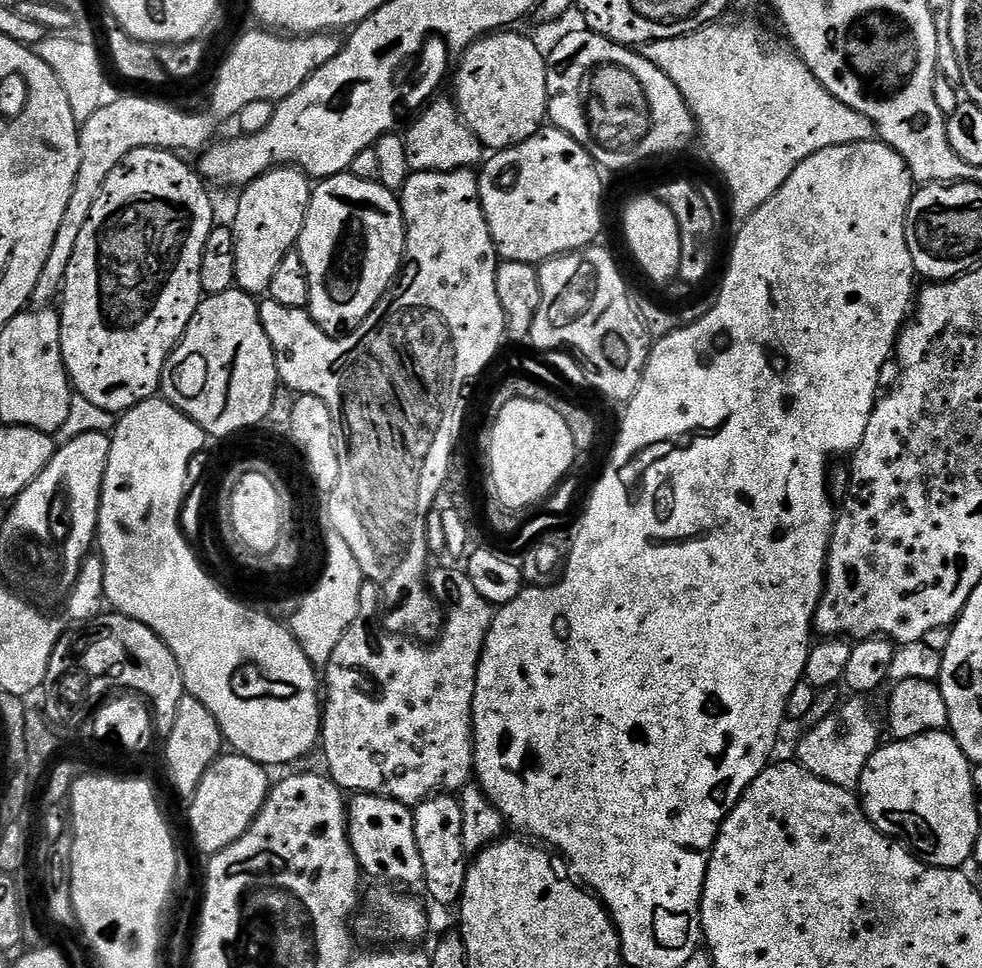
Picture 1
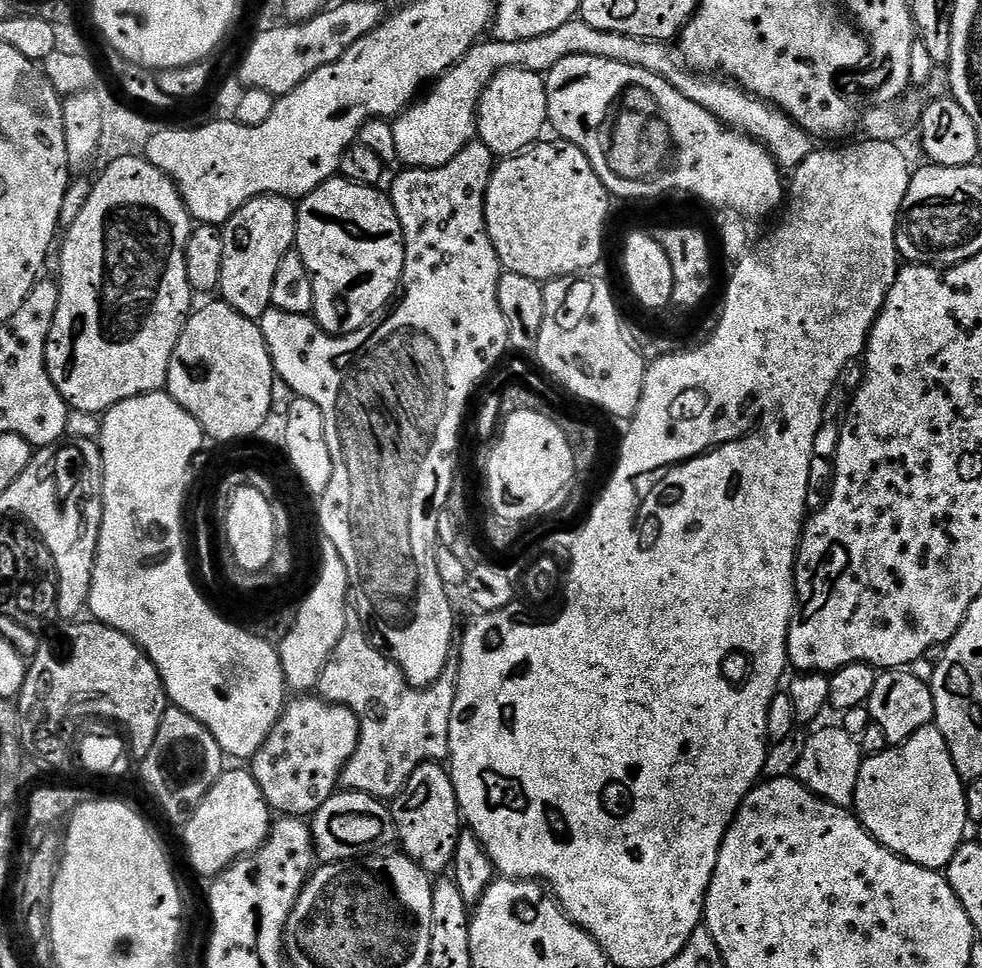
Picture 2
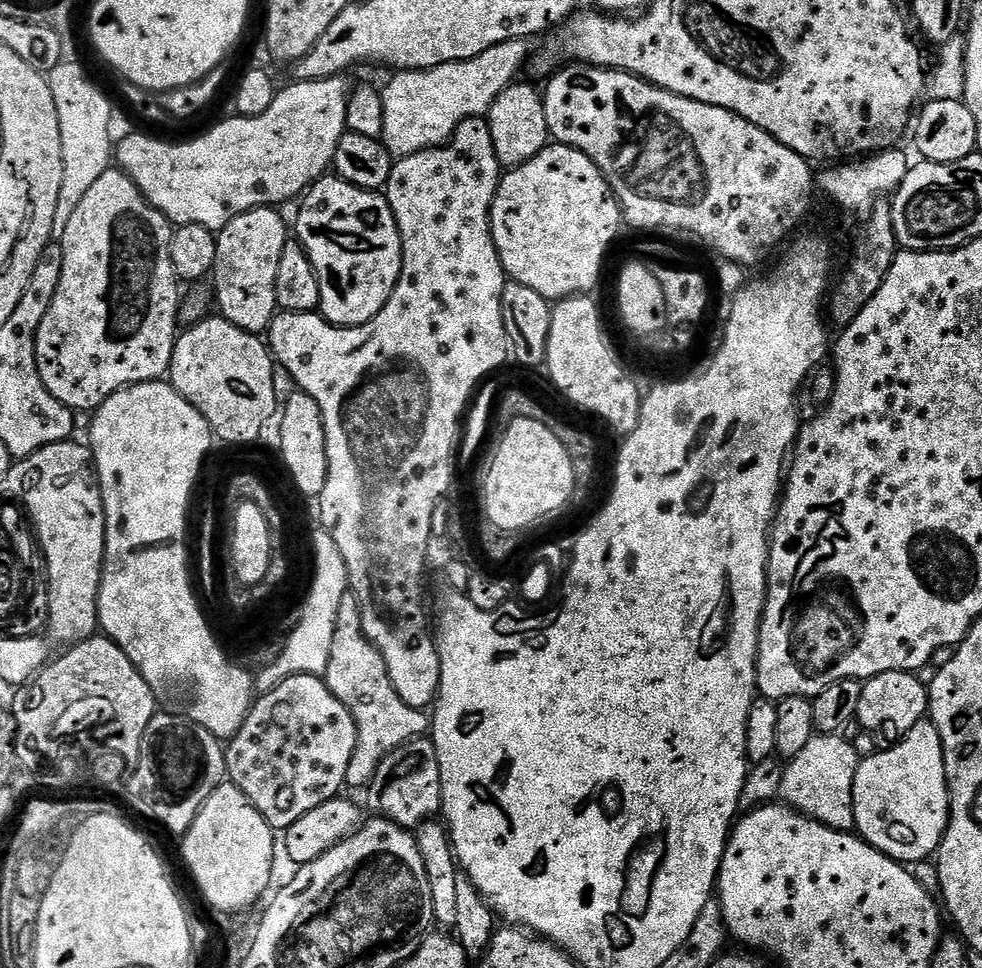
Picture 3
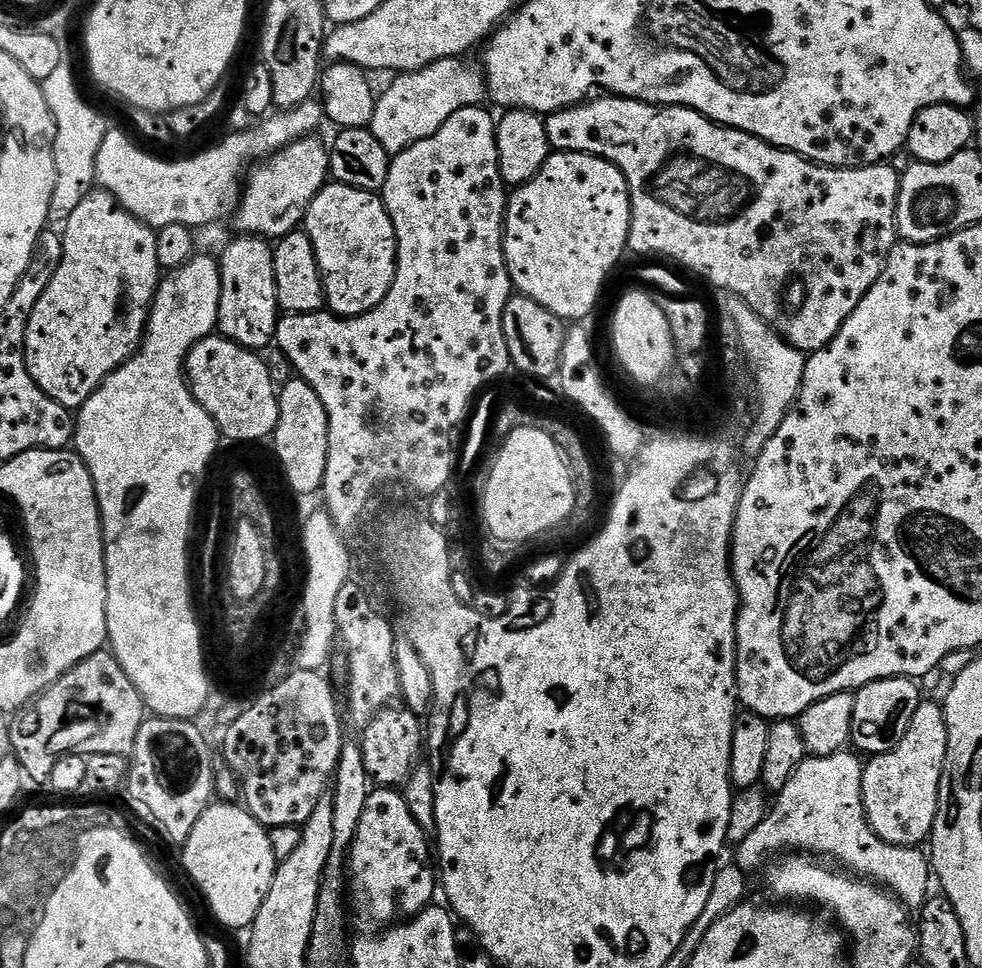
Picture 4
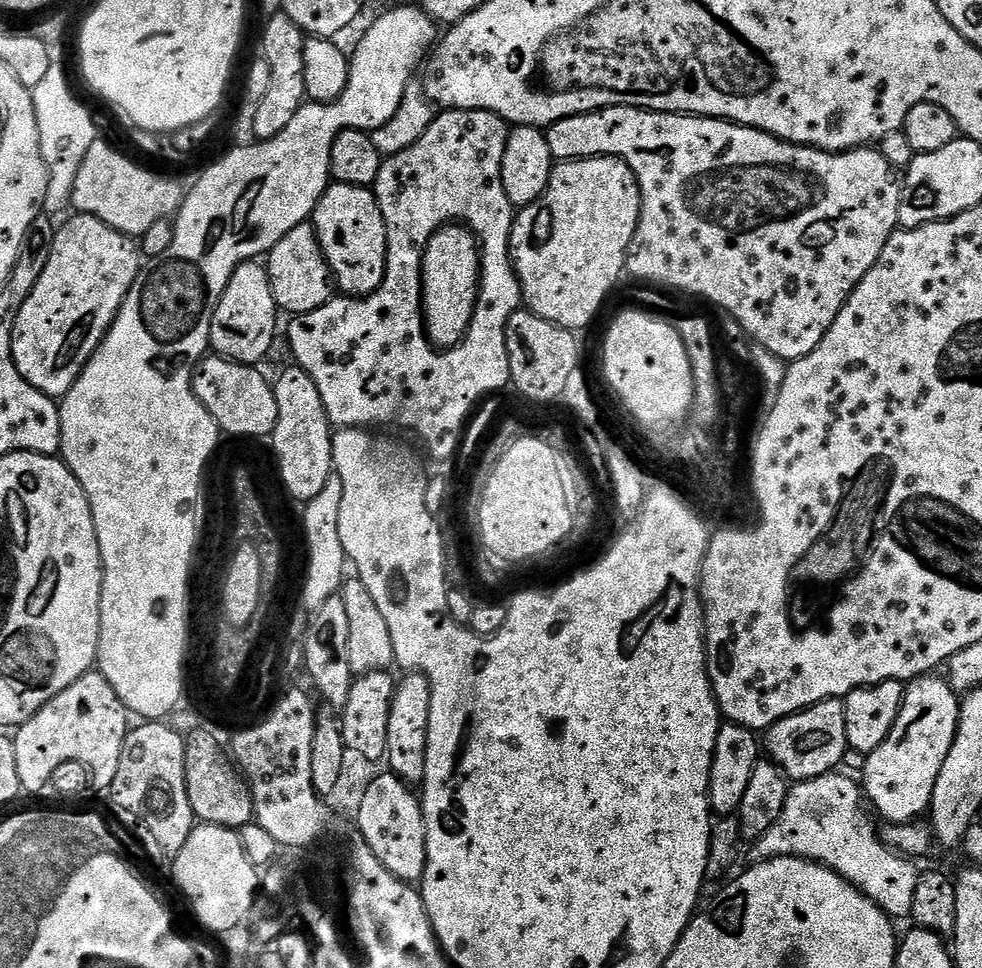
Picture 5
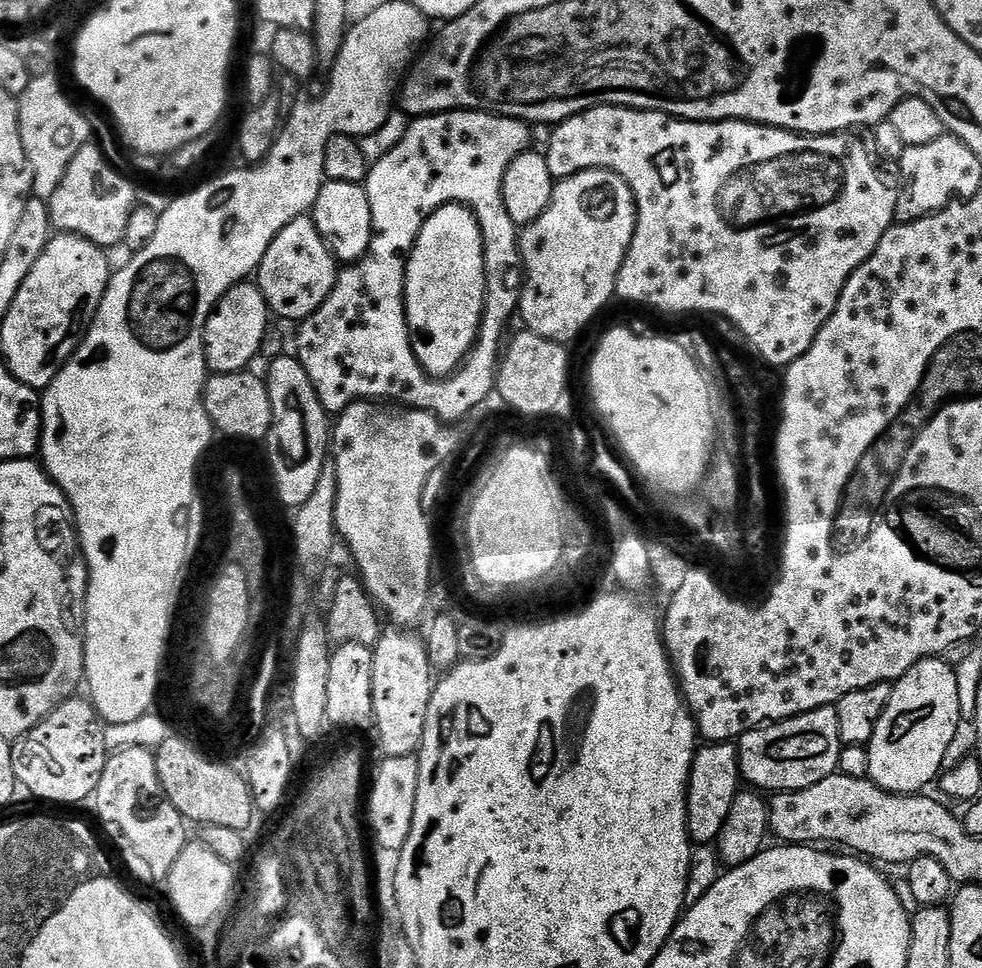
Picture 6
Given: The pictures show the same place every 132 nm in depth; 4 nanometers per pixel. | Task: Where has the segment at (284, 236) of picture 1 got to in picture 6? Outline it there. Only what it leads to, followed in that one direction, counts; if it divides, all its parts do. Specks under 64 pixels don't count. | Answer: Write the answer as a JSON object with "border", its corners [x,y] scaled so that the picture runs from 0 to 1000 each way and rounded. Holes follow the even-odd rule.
{"border":[[[245,291],[238,294],[220,313],[220,319],[214,324],[214,329],[208,338],[208,373],[212,375],[213,385],[249,383],[256,377],[253,375],[265,368],[265,358],[269,352],[269,346],[273,344],[275,338],[273,326],[275,327],[275,319],[264,293],[260,291]]]}

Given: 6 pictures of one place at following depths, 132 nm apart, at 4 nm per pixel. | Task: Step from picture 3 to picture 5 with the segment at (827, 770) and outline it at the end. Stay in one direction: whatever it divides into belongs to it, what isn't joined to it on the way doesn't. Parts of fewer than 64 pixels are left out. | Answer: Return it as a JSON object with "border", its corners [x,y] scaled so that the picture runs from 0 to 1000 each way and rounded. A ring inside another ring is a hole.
{"border":[[[852,795],[808,809],[802,815],[800,833],[796,841],[792,841],[792,849],[788,849],[788,853],[765,873],[765,887],[773,890],[816,884],[818,888],[840,893],[862,907],[879,926],[885,926],[903,946],[928,947],[931,915],[935,915],[937,901],[926,885],[916,883],[900,871],[894,855],[880,840],[882,831],[878,825],[877,811],[867,805],[871,806]]]}

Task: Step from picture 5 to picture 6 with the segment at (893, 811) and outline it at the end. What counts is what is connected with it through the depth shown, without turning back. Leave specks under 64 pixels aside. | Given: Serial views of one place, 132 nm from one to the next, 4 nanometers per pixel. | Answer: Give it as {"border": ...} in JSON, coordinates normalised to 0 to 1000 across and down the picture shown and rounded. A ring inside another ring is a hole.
{"border":[[[957,680],[935,684],[918,702],[908,707],[906,725],[902,725],[902,733],[898,733],[898,742],[894,742],[894,750],[890,750],[890,762],[882,770],[886,783],[884,802],[902,818],[940,819],[944,815],[941,813],[953,801],[953,805],[958,801],[962,792],[961,784],[964,783],[965,776],[974,764],[974,755],[978,751],[980,745],[976,729],[976,700],[973,689]]]}

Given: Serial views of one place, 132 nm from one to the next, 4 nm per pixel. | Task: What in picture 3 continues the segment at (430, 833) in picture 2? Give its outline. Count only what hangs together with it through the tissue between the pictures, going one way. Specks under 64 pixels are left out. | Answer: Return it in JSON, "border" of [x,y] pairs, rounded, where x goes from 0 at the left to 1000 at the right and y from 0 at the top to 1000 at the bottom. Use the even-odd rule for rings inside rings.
{"border":[[[429,762],[419,764],[409,771],[405,771],[385,791],[385,795],[379,801],[378,810],[374,811],[375,826],[379,830],[380,840],[386,841],[392,847],[399,847],[407,854],[423,857],[430,849],[441,846],[449,838],[450,829],[450,800],[446,795],[446,779],[439,763]]]}

